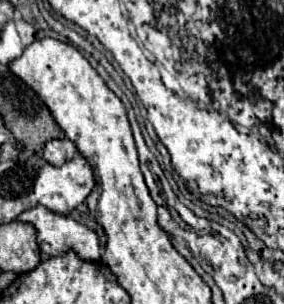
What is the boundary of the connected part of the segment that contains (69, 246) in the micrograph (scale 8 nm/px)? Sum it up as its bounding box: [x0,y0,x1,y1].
[19,206,101,260]

